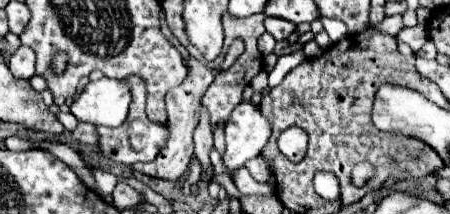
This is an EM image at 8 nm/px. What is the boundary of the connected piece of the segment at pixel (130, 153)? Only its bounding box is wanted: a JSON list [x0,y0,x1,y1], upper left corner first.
[95,76,169,166]

